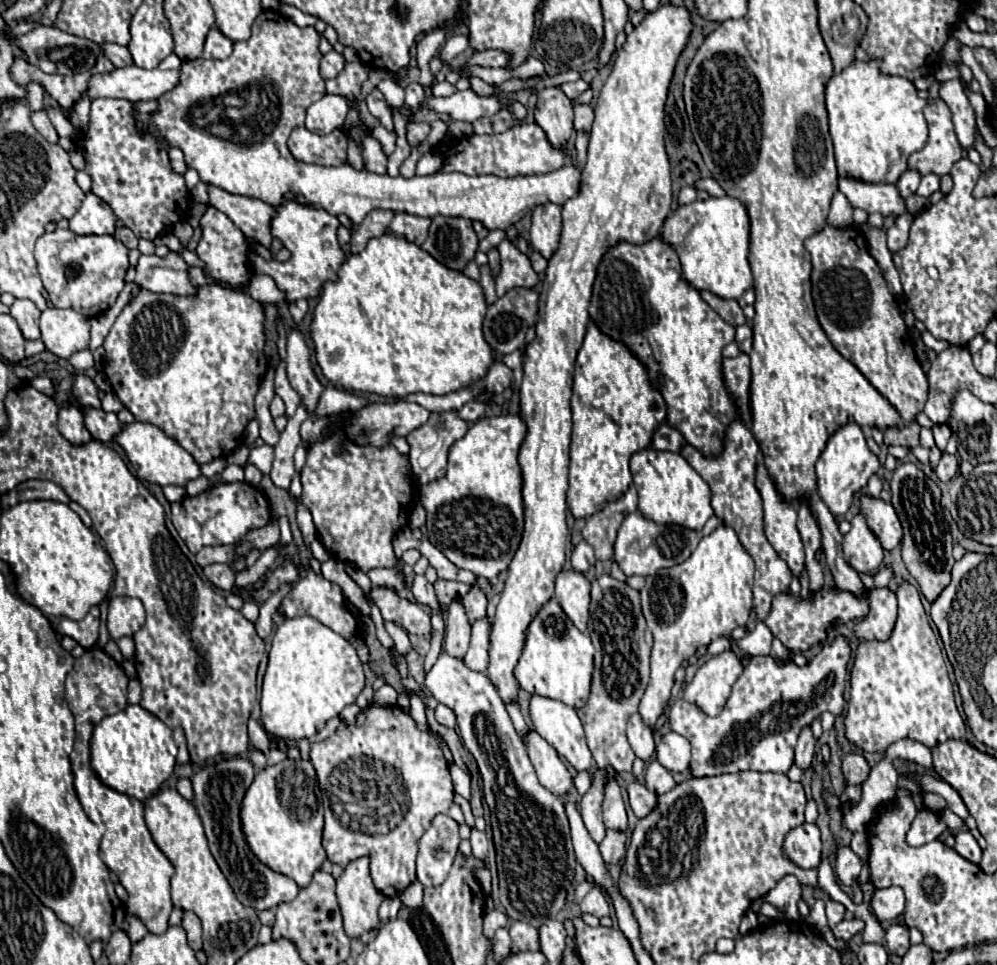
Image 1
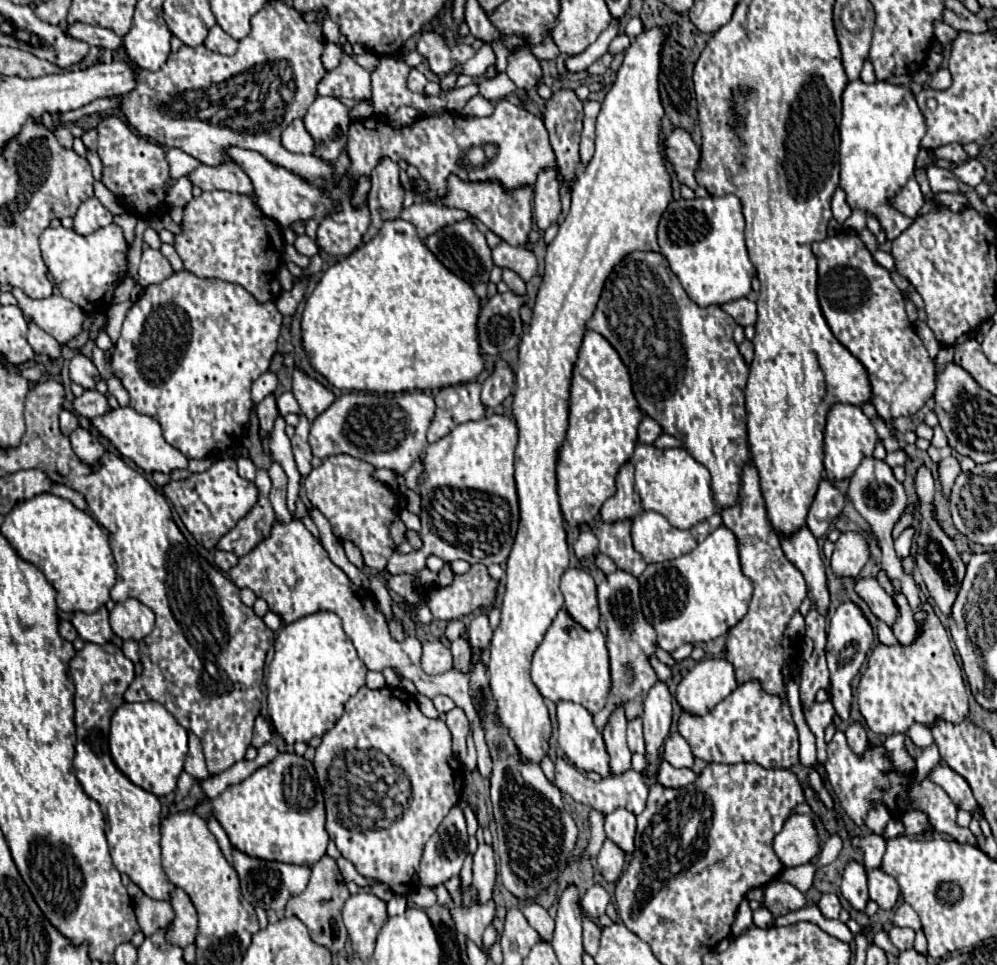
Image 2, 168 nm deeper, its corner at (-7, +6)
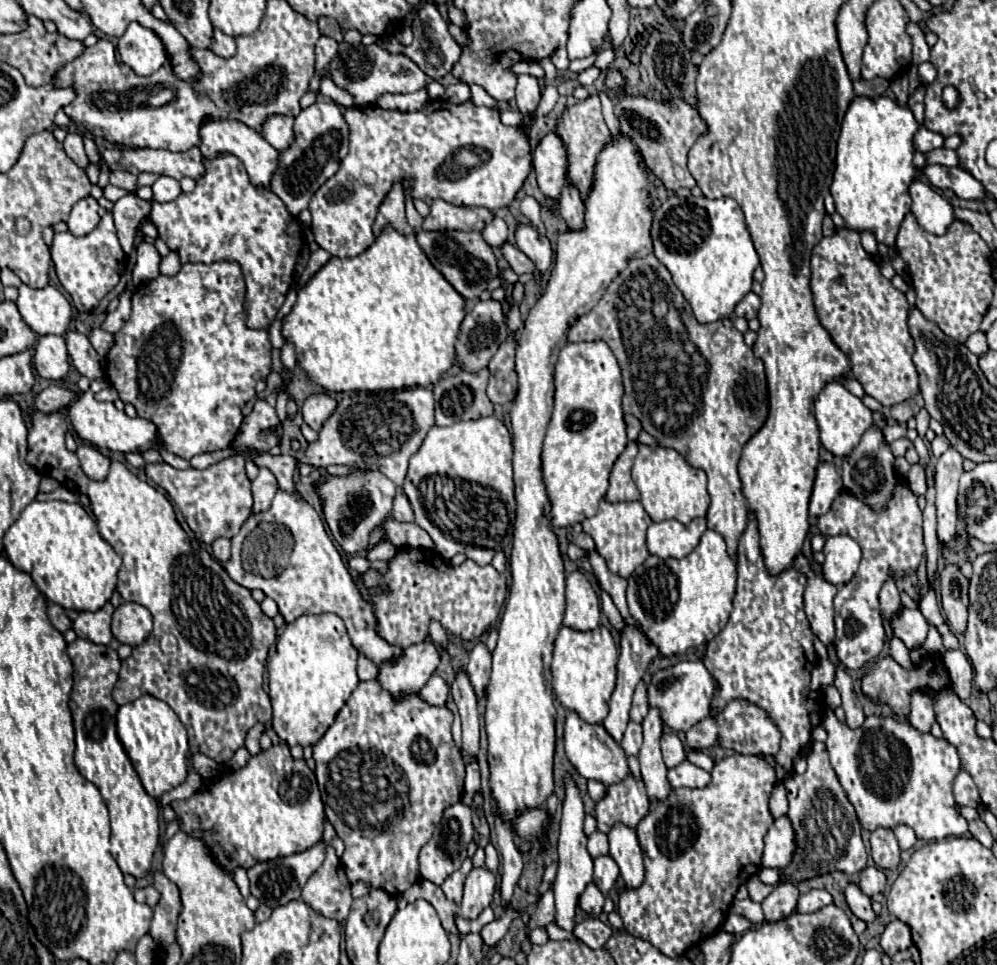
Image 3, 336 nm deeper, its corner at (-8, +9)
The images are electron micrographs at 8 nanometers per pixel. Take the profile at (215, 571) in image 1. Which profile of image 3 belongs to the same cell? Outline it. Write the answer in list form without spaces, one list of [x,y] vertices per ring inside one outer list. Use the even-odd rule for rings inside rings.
[[[217,538],[217,540],[213,542],[213,556],[215,556],[221,564],[225,564],[225,562],[229,560],[229,556],[231,556],[231,540],[227,540],[227,538]]]

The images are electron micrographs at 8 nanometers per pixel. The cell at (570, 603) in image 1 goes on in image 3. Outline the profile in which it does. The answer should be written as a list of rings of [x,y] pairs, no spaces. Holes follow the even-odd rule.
[[[571,572],[567,576],[567,610],[563,624],[575,630],[595,630],[599,626],[601,610],[599,596],[583,572]]]

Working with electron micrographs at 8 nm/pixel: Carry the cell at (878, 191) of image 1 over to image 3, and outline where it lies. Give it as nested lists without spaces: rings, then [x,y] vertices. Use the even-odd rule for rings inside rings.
[[[913,180],[909,186],[911,194],[911,212],[917,222],[931,234],[943,234],[947,226],[955,220],[953,206],[937,194],[931,186],[923,184],[921,180]]]

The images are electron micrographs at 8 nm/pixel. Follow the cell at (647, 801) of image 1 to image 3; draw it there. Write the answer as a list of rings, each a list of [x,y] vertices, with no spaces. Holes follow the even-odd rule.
[[[629,774],[621,784],[607,786],[605,796],[595,804],[597,828],[601,832],[609,832],[615,822],[623,822],[631,828],[647,814],[649,796],[645,792],[645,784],[641,778]]]

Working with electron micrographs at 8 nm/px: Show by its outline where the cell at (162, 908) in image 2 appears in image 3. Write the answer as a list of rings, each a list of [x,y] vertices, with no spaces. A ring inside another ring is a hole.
[[[145,886],[141,890],[135,890],[135,900],[147,904],[149,908],[155,908],[159,898],[161,898],[161,894],[155,890],[155,886]]]

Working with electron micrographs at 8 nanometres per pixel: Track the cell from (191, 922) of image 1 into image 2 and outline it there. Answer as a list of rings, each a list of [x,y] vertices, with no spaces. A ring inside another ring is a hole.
[[[180,887],[172,889],[168,901],[176,915],[166,927],[166,939],[178,947],[192,945],[196,939],[196,931],[198,931],[198,915],[196,915],[192,901]]]

